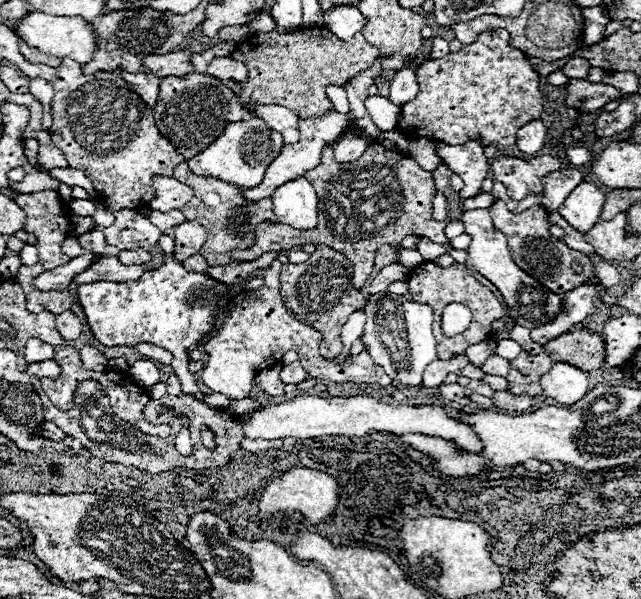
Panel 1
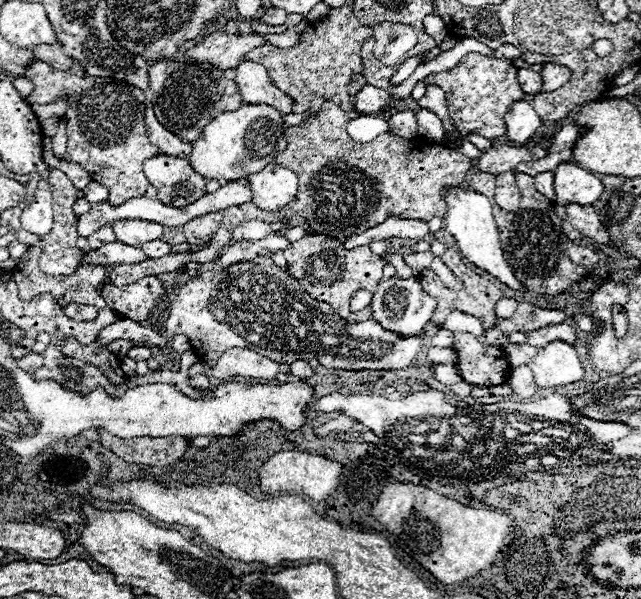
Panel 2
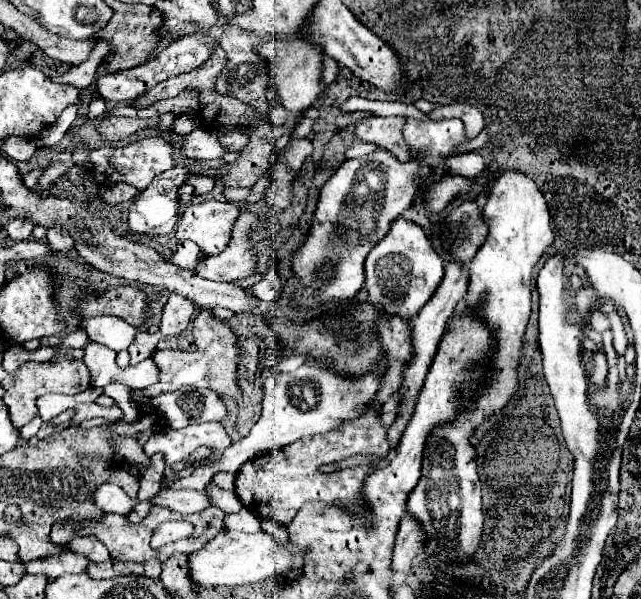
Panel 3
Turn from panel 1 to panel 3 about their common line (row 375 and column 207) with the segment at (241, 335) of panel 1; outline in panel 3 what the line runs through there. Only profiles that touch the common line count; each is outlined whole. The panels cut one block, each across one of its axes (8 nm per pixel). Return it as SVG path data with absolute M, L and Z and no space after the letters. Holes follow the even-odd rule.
M208 200L190 204L176 224L176 238L196 242L202 256L218 256L230 242L240 212L240 206L232 202ZM198 308L198 314L194 318L194 334L196 334L196 346L198 350L195 352L184 352L181 350L161 350L154 354L154 362L160 368L160 382L154 386L148 386L142 394L148 394L150 398L160 394L160 392L172 392L172 390L182 390L182 386L196 386L196 388L212 388L220 394L226 394L230 398L242 398L242 390L238 386L238 362L242 356L242 350L238 346L238 334L234 332L234 328L230 328L230 324L218 320L212 310L206 308Z

